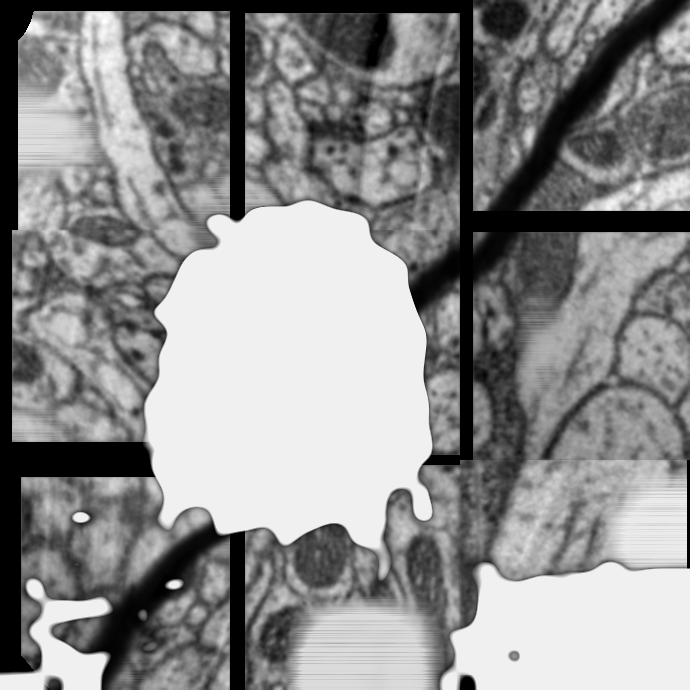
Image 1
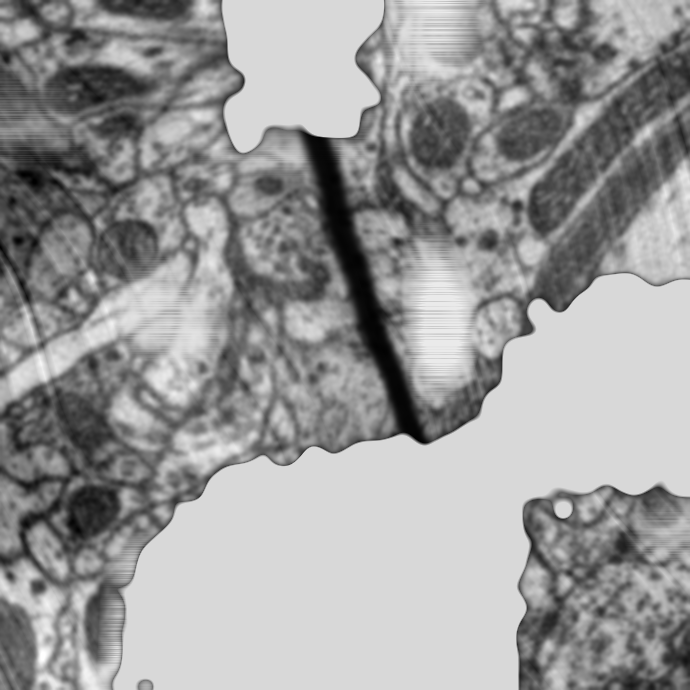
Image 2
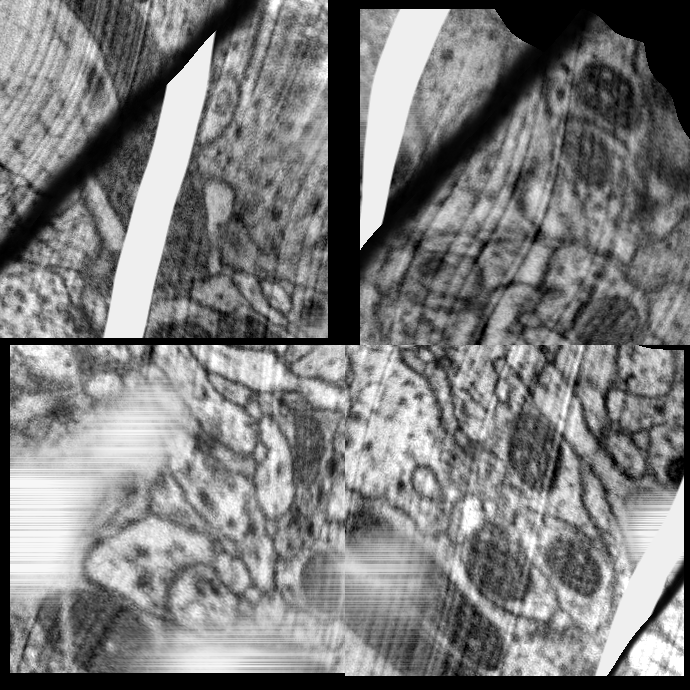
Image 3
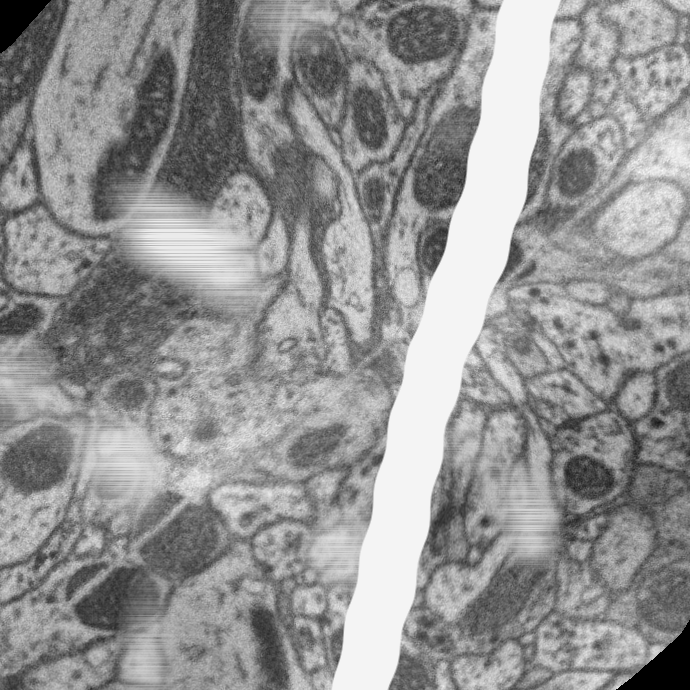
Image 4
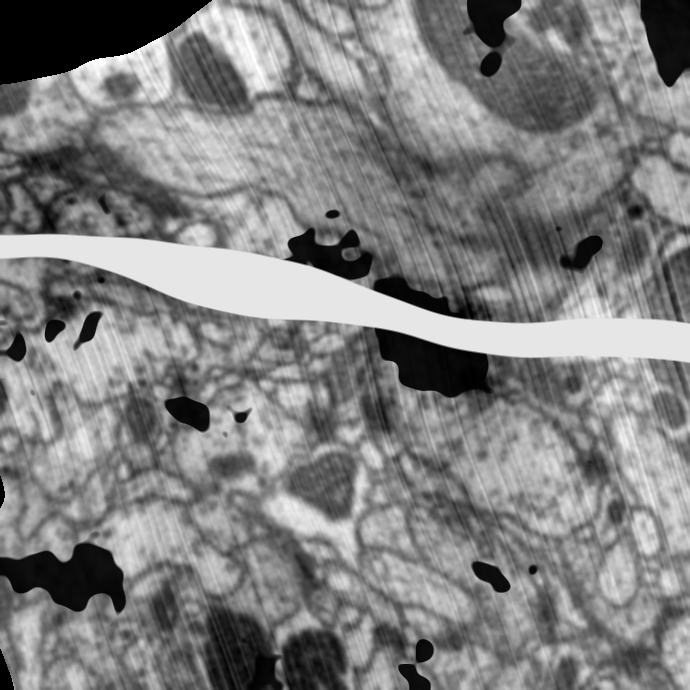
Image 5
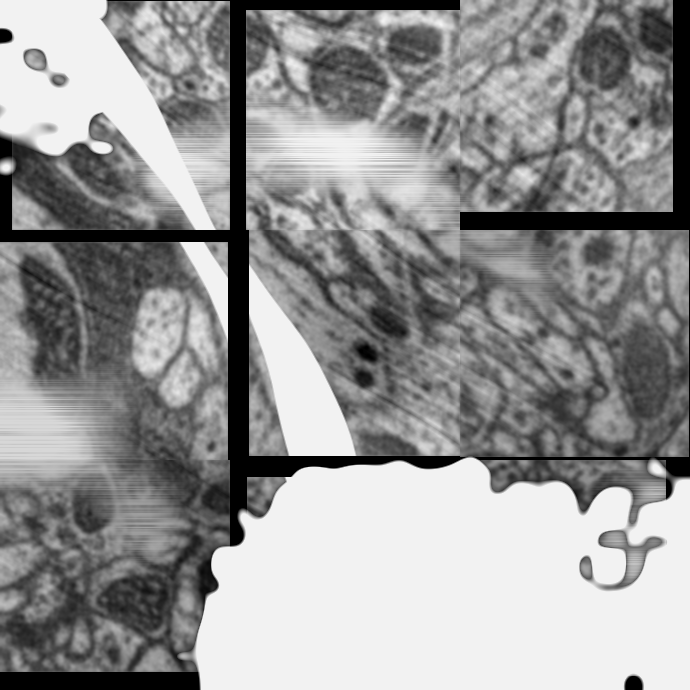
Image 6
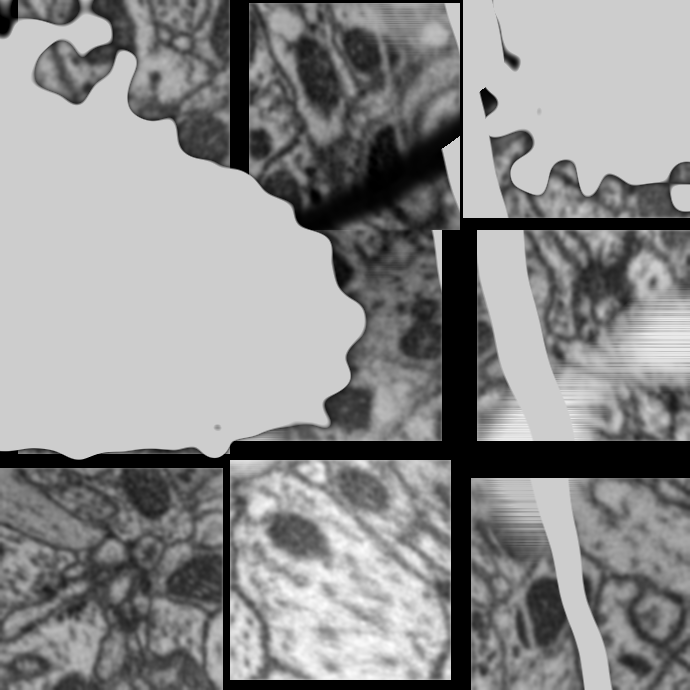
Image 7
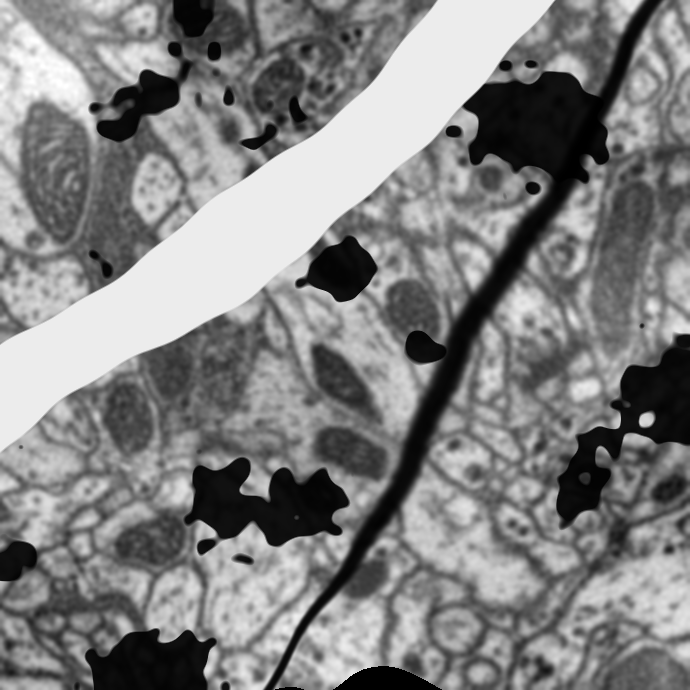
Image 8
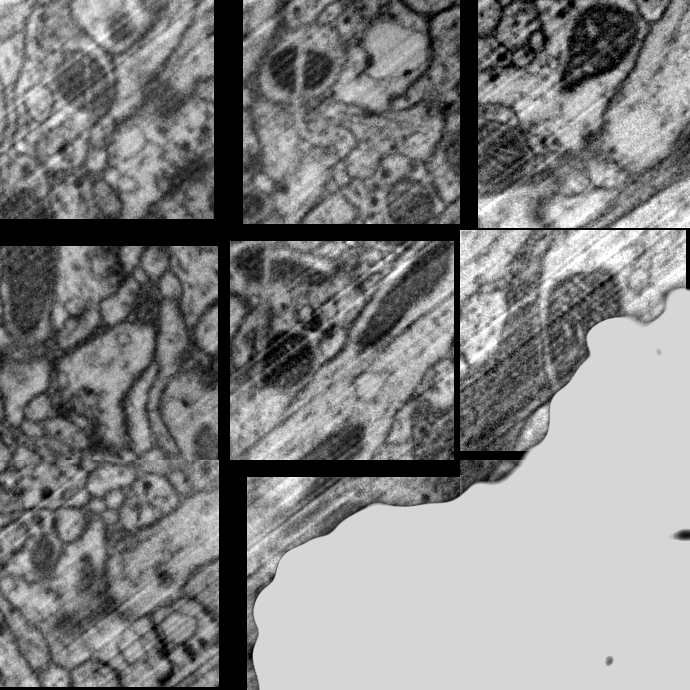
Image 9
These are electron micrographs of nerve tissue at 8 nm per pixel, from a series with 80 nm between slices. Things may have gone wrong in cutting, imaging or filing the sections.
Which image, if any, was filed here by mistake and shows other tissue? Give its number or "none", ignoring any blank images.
5

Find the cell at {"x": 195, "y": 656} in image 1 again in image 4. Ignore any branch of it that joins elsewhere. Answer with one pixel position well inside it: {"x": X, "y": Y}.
{"x": 646, "y": 24}

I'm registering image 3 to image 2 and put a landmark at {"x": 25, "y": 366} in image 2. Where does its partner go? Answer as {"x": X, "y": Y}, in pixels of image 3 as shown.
{"x": 341, "y": 391}

